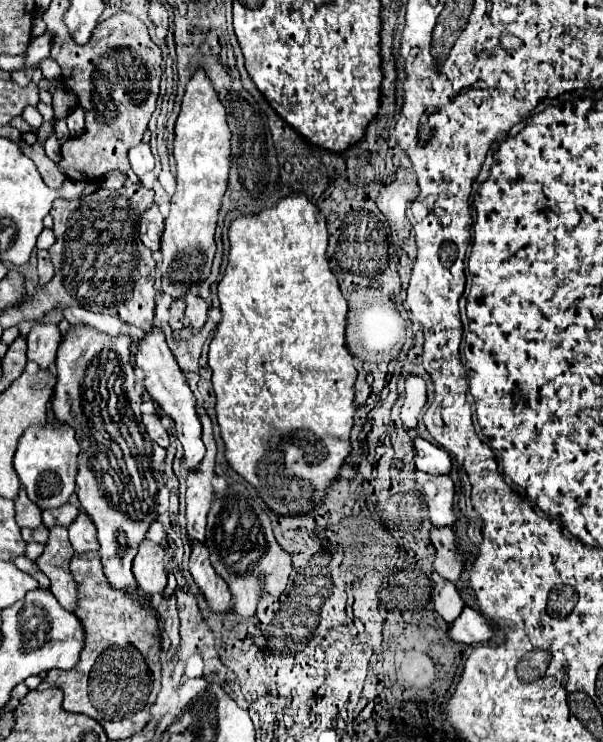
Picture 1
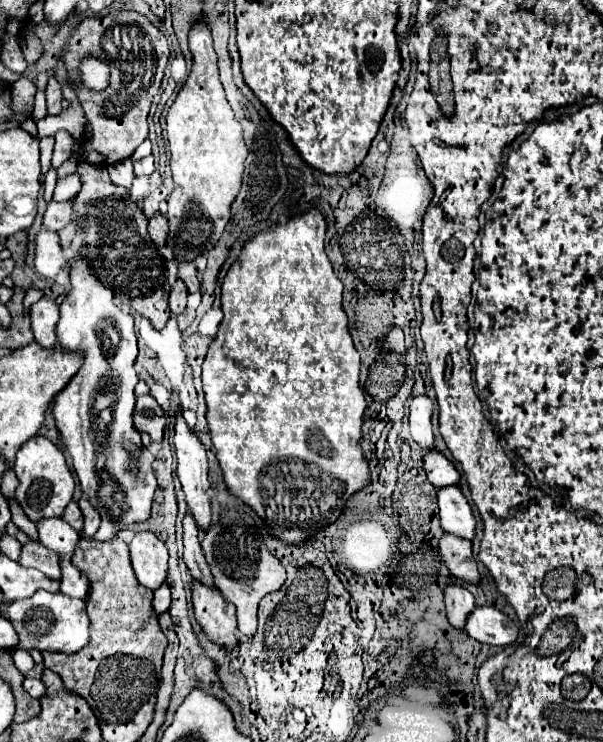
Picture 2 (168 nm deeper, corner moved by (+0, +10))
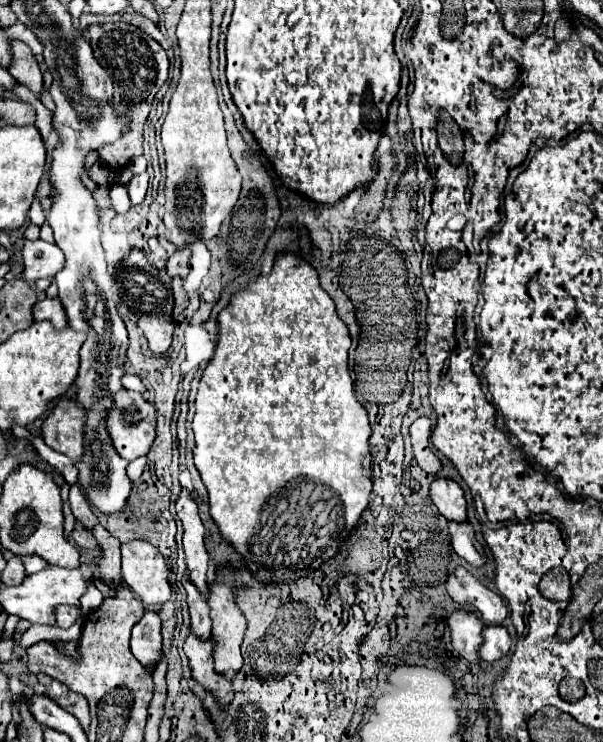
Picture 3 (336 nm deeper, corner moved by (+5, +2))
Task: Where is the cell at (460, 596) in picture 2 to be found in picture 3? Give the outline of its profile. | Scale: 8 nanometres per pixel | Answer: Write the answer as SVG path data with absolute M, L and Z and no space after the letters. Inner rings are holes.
M455 611L449 617L453 647L471 663L479 663L479 649L483 645L483 623L471 611Z

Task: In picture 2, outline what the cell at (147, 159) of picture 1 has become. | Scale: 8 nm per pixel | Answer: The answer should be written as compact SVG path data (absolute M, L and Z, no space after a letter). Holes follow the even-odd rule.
M148 155L140 161L134 161L134 171L136 175L148 175L148 173L154 173L154 157Z

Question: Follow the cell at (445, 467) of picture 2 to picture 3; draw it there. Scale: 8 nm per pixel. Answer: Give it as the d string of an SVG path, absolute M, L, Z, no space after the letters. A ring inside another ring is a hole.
M437 477L431 483L431 499L437 505L439 513L447 521L455 521L455 523L465 523L467 521L465 495L463 495L463 489L455 481Z

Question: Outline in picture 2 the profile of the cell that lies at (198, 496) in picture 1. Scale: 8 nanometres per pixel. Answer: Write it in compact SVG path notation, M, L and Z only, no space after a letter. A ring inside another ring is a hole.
M186 511L184 519L182 519L182 529L184 529L184 555L182 555L184 563L188 565L194 579L214 585L208 563L204 559L202 545L200 545L200 529L198 529L194 515L190 511Z

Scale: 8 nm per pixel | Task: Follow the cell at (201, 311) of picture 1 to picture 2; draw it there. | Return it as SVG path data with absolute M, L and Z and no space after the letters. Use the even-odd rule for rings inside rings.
M178 265L178 277L186 283L190 293L196 293L200 289L200 277L198 277L198 269L196 265Z

